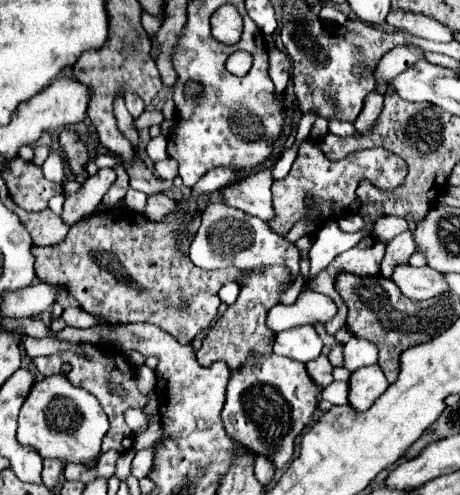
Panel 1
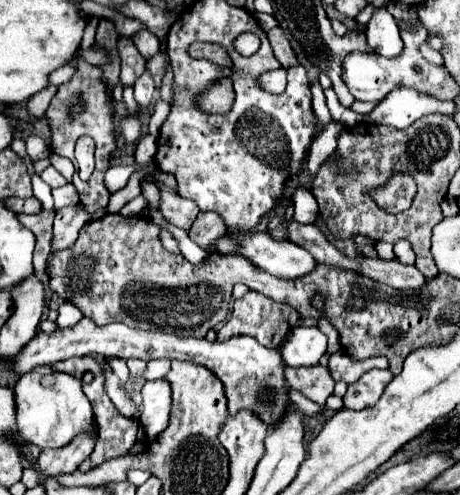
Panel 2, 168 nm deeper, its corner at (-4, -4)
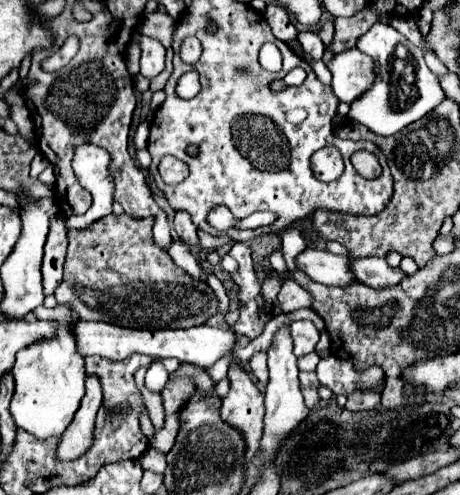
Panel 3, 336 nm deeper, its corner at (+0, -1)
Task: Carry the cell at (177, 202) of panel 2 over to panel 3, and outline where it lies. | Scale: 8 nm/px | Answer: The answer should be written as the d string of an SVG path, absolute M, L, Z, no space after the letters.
M178 211L176 217L174 217L174 231L178 233L178 237L190 245L190 247L198 247L200 241L198 241L198 229L196 225L192 225L192 219L188 213L184 211Z

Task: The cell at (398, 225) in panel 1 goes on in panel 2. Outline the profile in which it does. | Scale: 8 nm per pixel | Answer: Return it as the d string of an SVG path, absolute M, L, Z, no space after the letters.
M398 240L396 244L394 244L394 254L396 254L396 258L400 260L400 262L408 262L408 264L414 264L414 252L412 252L412 248L410 248L410 244L408 244L408 240Z

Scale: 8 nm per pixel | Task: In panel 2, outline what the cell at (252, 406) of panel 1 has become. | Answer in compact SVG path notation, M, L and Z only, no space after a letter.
M84 318L80 320L74 328L68 330L58 330L56 334L46 334L38 332L26 346L24 350L10 362L8 372L12 374L26 374L32 368L38 366L48 366L58 360L66 360L72 356L86 356L86 354L102 354L102 356L120 356L120 358L142 358L142 360L152 360L152 358L176 358L176 360L192 360L196 364L206 366L212 370L224 384L226 388L226 398L228 398L228 414L234 416L238 410L250 410L256 414L268 428L272 430L276 422L280 422L290 408L290 398L288 398L288 384L284 380L284 358L280 356L278 350L264 348L252 336L236 336L226 342L208 342L206 338L182 338L176 334L168 332L146 332L146 330L136 330L126 324L106 324L106 326L96 326L92 320Z

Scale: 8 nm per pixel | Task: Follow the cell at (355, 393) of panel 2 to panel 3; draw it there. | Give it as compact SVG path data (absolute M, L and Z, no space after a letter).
M370 389L366 393L352 393L348 395L348 403L346 409L350 411L372 411L380 405L380 389Z

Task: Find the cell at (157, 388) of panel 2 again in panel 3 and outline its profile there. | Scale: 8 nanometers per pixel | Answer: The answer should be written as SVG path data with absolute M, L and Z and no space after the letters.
M156 361L150 365L150 369L146 371L146 387L150 391L162 391L162 387L166 385L168 381L168 371L164 369L162 363Z

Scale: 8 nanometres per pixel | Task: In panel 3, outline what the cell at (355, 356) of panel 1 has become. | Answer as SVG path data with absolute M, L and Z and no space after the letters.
M330 355L328 359L322 359L318 363L318 381L322 385L326 385L332 393L342 393L342 395L350 395L354 391L364 391L364 389L374 389L374 387L382 387L384 383L384 373L380 367L372 367L366 369L364 373L354 371L350 361L342 361L334 355Z

